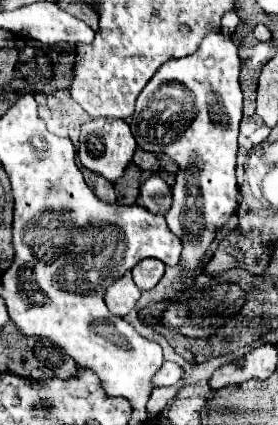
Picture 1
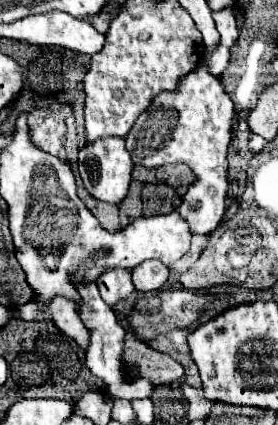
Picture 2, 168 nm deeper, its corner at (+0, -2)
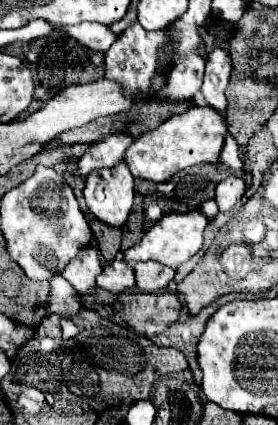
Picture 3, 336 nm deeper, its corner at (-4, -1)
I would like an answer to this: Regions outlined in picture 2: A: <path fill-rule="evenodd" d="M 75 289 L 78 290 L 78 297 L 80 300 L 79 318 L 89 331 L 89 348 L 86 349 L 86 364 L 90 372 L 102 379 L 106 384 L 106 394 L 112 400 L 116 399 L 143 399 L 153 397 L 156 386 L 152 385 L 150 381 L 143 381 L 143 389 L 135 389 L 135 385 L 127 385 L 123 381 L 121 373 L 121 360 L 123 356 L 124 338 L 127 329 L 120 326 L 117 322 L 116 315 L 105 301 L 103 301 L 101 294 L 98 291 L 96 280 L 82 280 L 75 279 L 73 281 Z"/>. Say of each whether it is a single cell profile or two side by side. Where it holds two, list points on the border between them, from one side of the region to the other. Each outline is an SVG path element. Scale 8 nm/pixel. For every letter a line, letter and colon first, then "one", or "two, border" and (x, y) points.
A: one

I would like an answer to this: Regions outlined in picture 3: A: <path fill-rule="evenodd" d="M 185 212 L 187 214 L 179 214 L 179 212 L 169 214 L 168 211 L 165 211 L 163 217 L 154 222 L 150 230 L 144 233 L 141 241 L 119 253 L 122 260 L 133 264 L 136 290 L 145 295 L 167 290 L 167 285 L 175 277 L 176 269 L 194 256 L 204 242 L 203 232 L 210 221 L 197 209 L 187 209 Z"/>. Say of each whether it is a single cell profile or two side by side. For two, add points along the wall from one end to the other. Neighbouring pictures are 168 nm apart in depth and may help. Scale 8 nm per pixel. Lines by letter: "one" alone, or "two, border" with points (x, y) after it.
A: two, border (133, 264), (139, 260), (155, 260), (175, 269)

